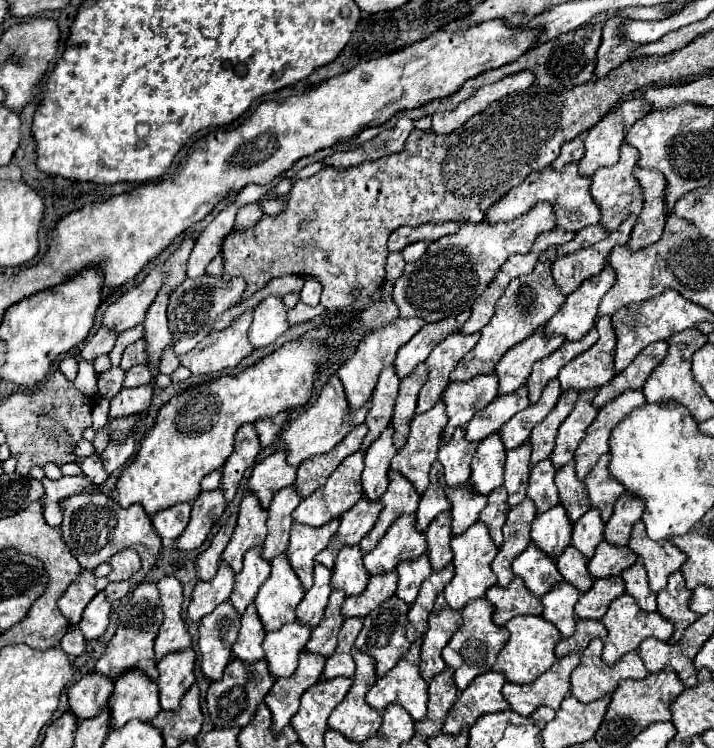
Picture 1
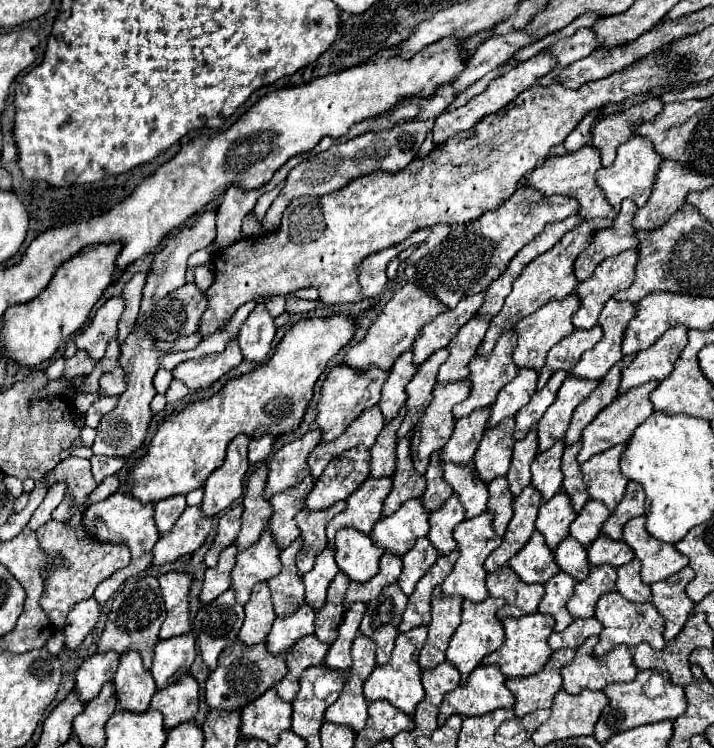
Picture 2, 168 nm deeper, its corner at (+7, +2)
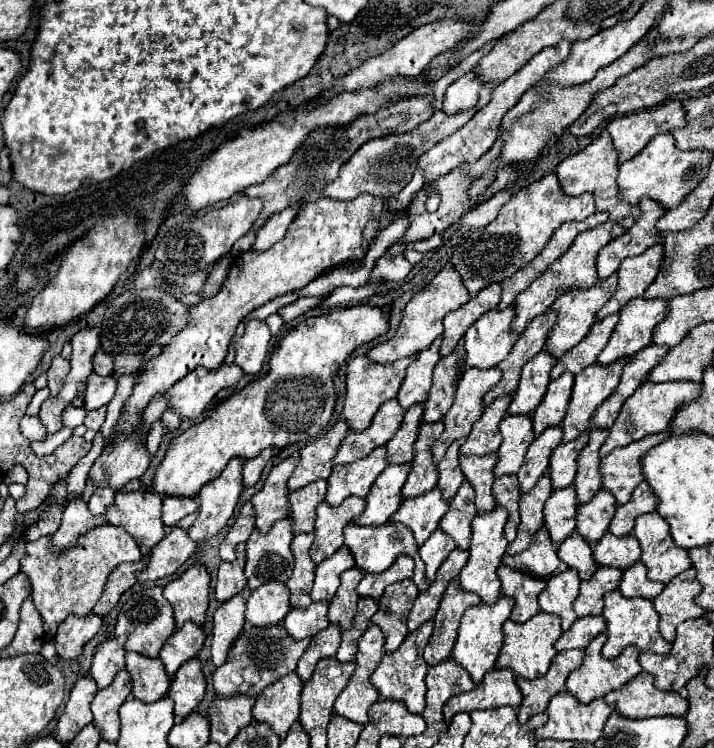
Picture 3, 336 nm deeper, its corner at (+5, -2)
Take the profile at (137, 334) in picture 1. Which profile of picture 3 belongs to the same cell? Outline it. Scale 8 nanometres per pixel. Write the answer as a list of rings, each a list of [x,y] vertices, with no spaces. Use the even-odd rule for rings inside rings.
[[[99,350],[93,358],[93,370],[95,370],[95,374],[109,376],[111,370],[113,370],[113,356],[107,354],[105,350]]]

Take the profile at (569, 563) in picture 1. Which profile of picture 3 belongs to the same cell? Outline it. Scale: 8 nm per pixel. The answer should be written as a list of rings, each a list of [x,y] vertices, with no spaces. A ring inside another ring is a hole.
[[[573,532],[557,550],[559,558],[573,570],[577,570],[581,580],[587,580],[597,570],[597,564],[591,556],[591,544],[587,544],[577,532]]]

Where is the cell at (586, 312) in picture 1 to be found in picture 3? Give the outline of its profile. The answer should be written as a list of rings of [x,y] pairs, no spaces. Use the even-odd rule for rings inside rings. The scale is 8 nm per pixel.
[[[655,244],[653,248],[645,250],[639,256],[633,258],[625,258],[619,266],[617,274],[617,288],[615,294],[611,296],[611,300],[597,312],[597,320],[603,320],[605,316],[617,314],[619,308],[637,298],[643,296],[643,292],[647,290],[647,286],[653,282],[653,278],[657,276],[657,270],[661,266],[661,244]]]

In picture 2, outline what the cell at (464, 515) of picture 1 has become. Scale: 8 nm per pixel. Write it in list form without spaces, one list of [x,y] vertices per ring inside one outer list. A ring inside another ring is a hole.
[[[447,462],[443,470],[445,470],[445,480],[453,486],[463,508],[467,510],[467,518],[475,518],[483,514],[487,510],[489,492],[487,492],[487,484],[475,478],[475,472],[471,470],[471,462],[463,466],[455,466],[453,462]]]

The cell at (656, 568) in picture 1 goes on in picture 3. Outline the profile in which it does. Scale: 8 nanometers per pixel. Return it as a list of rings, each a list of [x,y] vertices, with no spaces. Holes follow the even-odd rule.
[[[657,512],[639,516],[633,536],[641,544],[641,562],[647,566],[647,576],[651,580],[667,584],[671,578],[691,568],[687,550],[673,544],[669,526]]]

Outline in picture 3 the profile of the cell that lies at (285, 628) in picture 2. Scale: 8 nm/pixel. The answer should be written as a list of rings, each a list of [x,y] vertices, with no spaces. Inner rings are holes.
[[[313,602],[305,610],[291,610],[283,620],[283,628],[293,640],[311,638],[329,626],[327,606],[329,606],[327,602],[319,602],[319,604]]]

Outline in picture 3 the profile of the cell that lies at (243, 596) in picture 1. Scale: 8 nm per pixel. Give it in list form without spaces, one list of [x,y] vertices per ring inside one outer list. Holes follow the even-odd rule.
[[[285,518],[275,522],[267,534],[257,534],[257,530],[251,532],[245,544],[245,578],[251,590],[267,582],[285,582],[293,572],[293,554],[289,550],[293,538],[291,526],[293,522]]]

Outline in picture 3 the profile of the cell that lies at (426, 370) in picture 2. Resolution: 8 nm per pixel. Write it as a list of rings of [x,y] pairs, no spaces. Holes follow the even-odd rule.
[[[463,340],[455,346],[455,350],[441,358],[433,370],[433,386],[425,400],[423,422],[437,422],[445,416],[449,406],[453,404],[453,394],[459,378],[459,364],[463,358]]]

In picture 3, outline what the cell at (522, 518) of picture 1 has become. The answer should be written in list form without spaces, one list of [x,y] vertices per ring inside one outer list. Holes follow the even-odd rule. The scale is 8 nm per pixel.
[[[543,476],[531,492],[521,496],[521,500],[519,500],[521,524],[517,528],[517,538],[507,548],[509,556],[523,552],[529,546],[533,534],[543,526],[543,504],[549,496],[551,496],[549,476]]]

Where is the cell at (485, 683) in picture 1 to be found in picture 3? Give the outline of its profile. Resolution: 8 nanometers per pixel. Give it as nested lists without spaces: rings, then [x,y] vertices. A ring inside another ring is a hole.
[[[509,668],[491,670],[485,674],[483,682],[479,682],[471,692],[457,694],[449,698],[445,704],[445,722],[449,722],[457,712],[473,712],[473,710],[491,710],[501,706],[519,708],[521,692],[515,684],[515,674]]]

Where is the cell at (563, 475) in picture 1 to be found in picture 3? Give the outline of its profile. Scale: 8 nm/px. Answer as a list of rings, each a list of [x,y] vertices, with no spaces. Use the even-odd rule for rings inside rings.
[[[593,430],[589,434],[587,446],[579,452],[577,456],[577,476],[575,476],[575,492],[579,504],[589,502],[599,490],[601,490],[601,478],[599,478],[599,454],[597,450],[601,448],[601,442],[605,442],[607,430]]]

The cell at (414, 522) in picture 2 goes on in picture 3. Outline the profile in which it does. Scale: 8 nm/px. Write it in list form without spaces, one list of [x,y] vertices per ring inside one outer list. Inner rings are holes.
[[[433,488],[427,494],[405,500],[391,516],[391,522],[407,526],[413,532],[417,546],[421,546],[429,538],[429,534],[437,530],[439,520],[443,518],[447,508],[449,504],[447,500],[443,500],[441,490]]]

